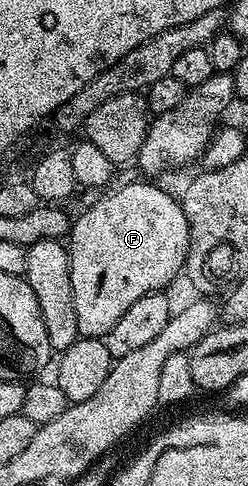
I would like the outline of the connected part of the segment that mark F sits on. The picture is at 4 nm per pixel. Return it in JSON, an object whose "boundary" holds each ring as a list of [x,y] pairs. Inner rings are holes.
{"boundary":[[[136,182],[134,184],[130,184],[129,186],[125,186],[124,188],[117,188],[111,191],[108,191],[106,194],[108,196],[103,196],[99,201],[96,202],[92,208],[87,208],[83,213],[78,217],[77,215],[74,217],[73,223],[71,225],[71,230],[69,233],[69,251],[71,253],[71,277],[73,278],[73,306],[77,306],[77,330],[79,331],[80,337],[83,338],[103,338],[106,337],[107,332],[109,330],[113,330],[113,326],[115,323],[121,319],[121,314],[125,314],[125,310],[129,310],[129,306],[133,306],[133,302],[137,302],[137,298],[145,298],[145,294],[153,294],[154,292],[162,292],[168,286],[167,283],[170,282],[171,279],[174,278],[175,275],[182,273],[184,271],[185,265],[187,263],[187,251],[189,250],[189,226],[187,225],[187,219],[185,218],[185,214],[183,213],[182,203],[178,199],[175,200],[170,196],[169,193],[166,192],[163,188],[158,188],[158,183],[155,182],[143,182],[147,184],[142,184],[142,182]]]}

